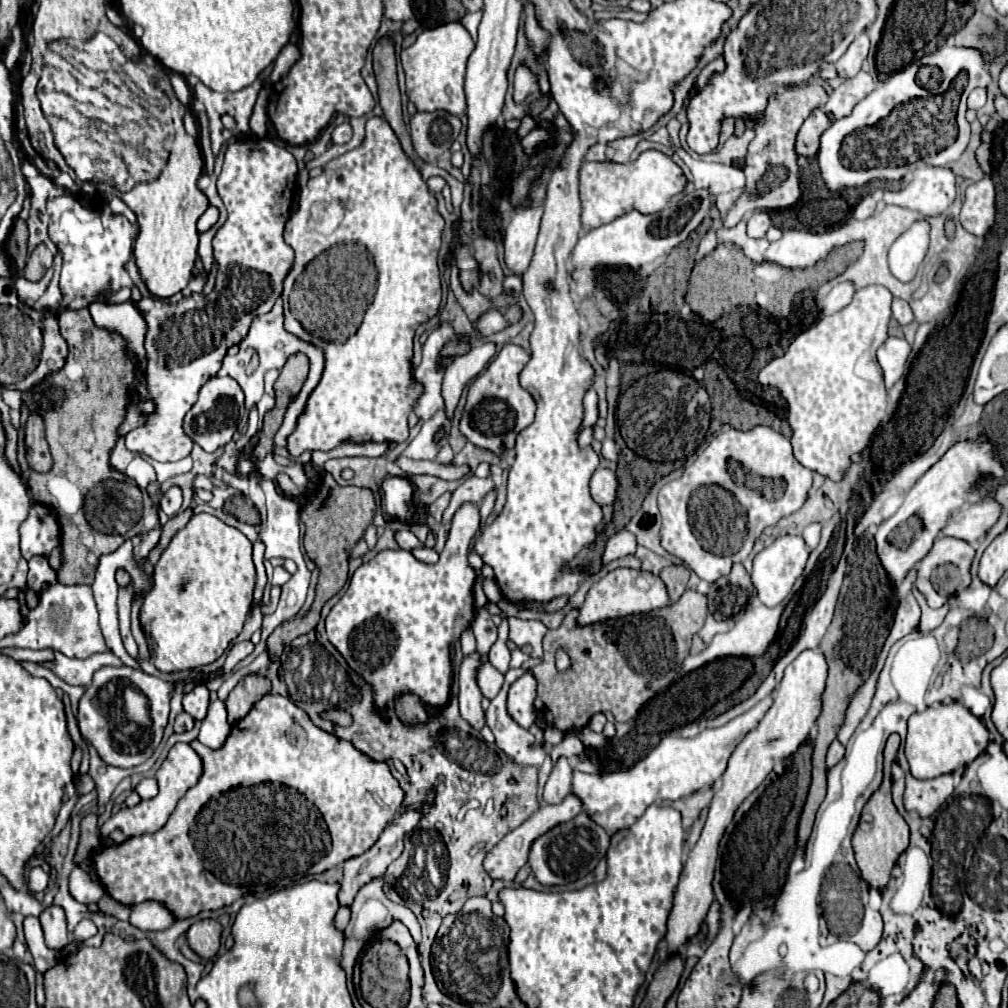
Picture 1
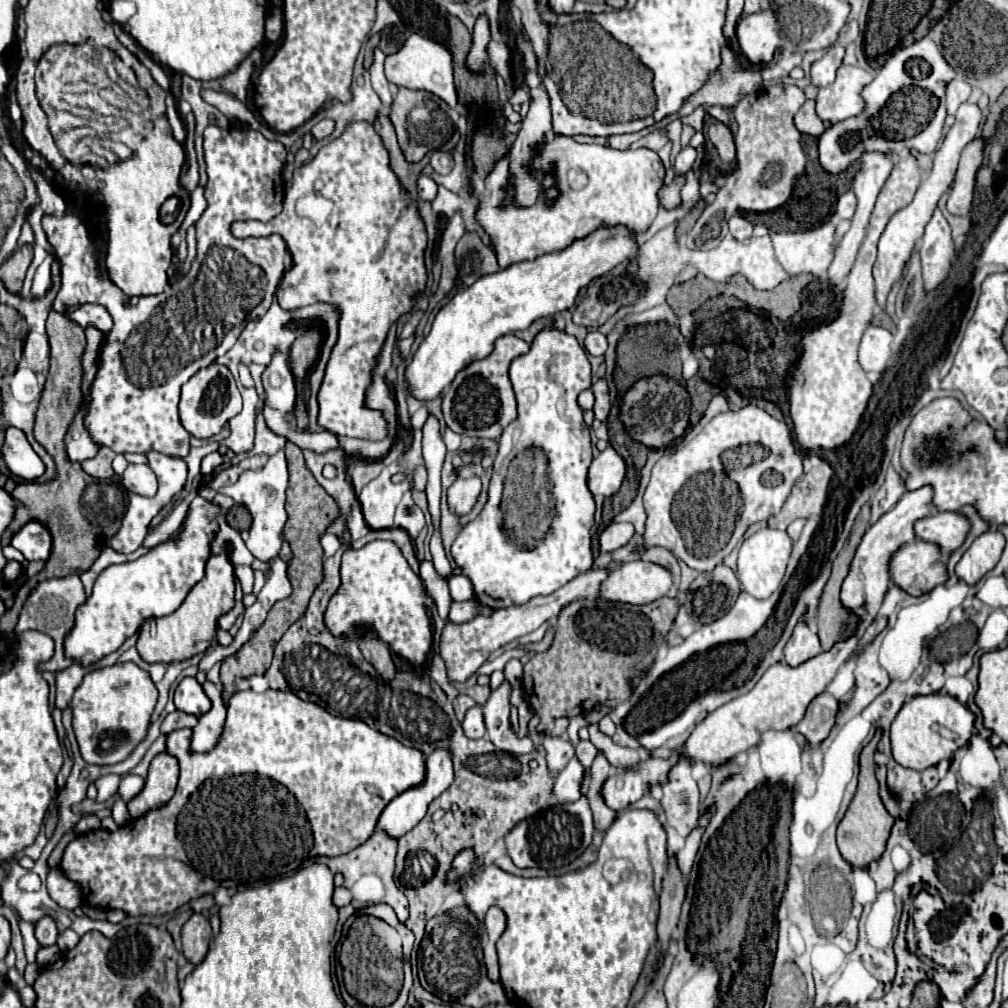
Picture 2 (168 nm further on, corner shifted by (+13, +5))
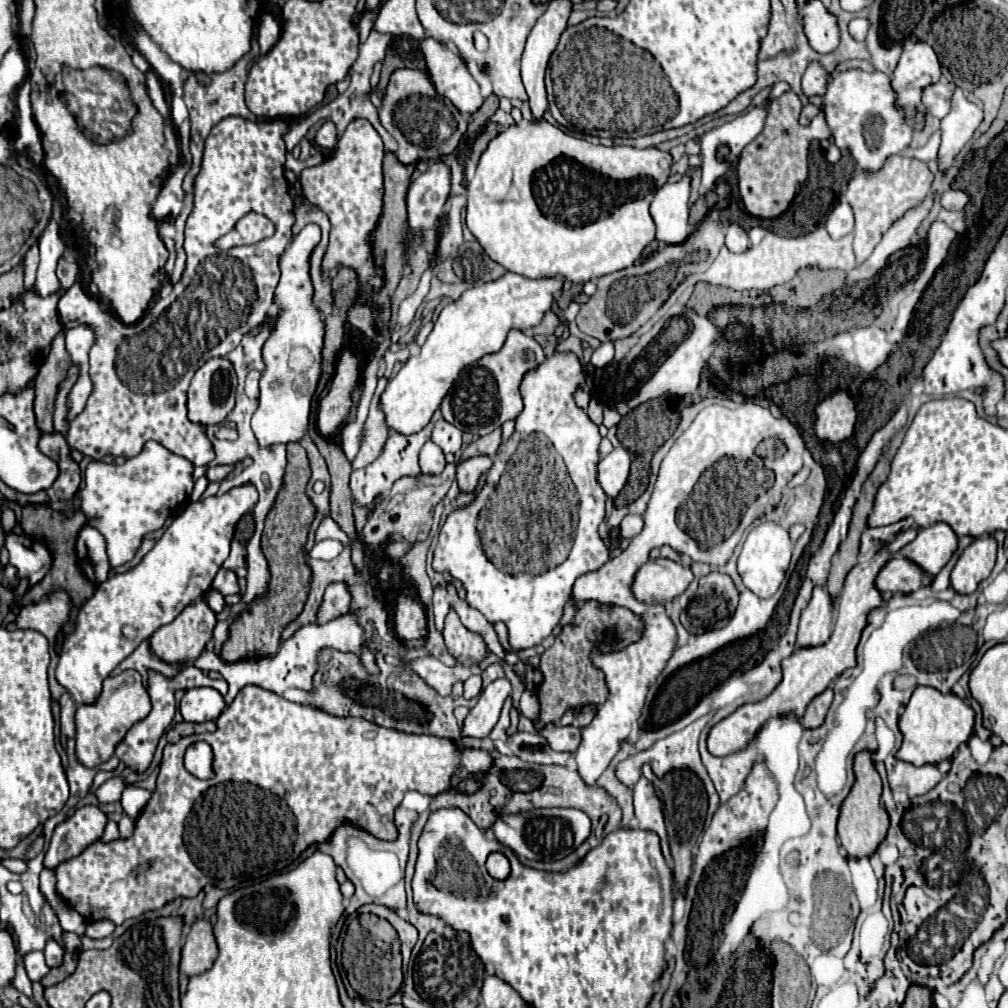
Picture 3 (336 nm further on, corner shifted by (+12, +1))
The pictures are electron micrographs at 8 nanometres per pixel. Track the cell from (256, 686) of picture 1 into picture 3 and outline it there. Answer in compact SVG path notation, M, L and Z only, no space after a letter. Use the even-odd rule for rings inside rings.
M287 443L285 485L279 491L275 507L267 515L261 539L261 547L269 561L269 571L271 571L269 597L255 601L247 611L243 611L241 619L231 627L229 641L223 645L221 651L221 659L227 663L243 661L247 657L271 657L271 653L277 653L281 631L291 621L295 621L295 617L299 617L299 613L303 611L307 593L311 589L311 567L305 561L305 543L307 543L307 531L315 519L315 505L305 493L307 471L309 471L309 461L305 449L299 443Z

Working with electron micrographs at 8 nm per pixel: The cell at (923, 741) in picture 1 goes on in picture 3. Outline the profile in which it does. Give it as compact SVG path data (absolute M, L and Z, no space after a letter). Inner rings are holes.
M917 687L911 695L911 701L905 707L905 713L899 717L899 729L903 733L901 749L895 753L901 761L911 765L927 765L939 763L943 759L951 759L961 743L965 743L973 733L975 711L963 703L953 693L939 693L931 687Z

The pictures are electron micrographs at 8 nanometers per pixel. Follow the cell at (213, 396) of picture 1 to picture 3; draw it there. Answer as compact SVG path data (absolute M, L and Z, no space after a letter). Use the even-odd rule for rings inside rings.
M223 357L209 359L203 367L197 369L197 373L191 379L189 399L187 399L187 409L189 409L187 417L191 423L211 427L211 425L223 423L233 407L235 407L235 371L233 371L233 365Z

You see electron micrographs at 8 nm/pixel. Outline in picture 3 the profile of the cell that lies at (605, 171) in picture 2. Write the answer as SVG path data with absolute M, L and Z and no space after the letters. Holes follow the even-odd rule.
M545 119L537 123L517 123L499 133L479 159L475 177L469 183L467 227L477 237L485 253L507 271L515 271L531 279L561 275L573 283L585 283L591 277L603 277L631 267L639 259L641 251L655 239L655 221L649 205L653 201L653 193L665 185L669 167L671 155L655 147L603 147L577 139ZM571 165L577 169L575 175L581 175L575 181L571 179ZM595 177L611 179L611 183L605 185L605 203L579 203L591 197L595 187L601 187Z

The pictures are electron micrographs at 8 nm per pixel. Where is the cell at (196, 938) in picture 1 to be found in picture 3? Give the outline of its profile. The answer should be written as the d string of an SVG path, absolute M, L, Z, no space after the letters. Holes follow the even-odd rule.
M197 919L185 939L181 951L181 971L189 977L205 973L211 969L217 957L217 943L213 937L213 927L205 919Z

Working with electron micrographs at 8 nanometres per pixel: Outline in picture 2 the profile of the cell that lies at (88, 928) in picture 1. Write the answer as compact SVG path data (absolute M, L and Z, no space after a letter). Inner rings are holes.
M66 929L64 933L60 933L60 935L58 935L58 943L56 943L56 945L58 945L58 947L60 947L60 951L64 953L64 951L72 949L78 941L80 941L80 937L78 937L72 929Z

